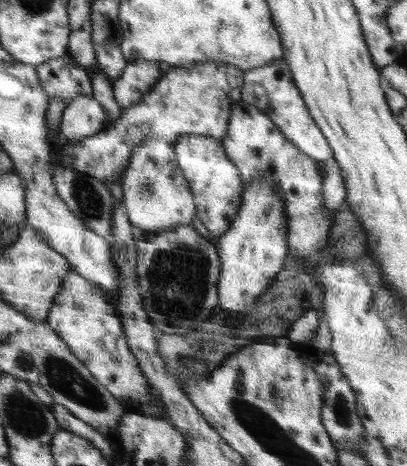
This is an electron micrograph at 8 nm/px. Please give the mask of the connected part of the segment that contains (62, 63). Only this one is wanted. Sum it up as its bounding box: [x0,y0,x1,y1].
[36,53,93,106]

